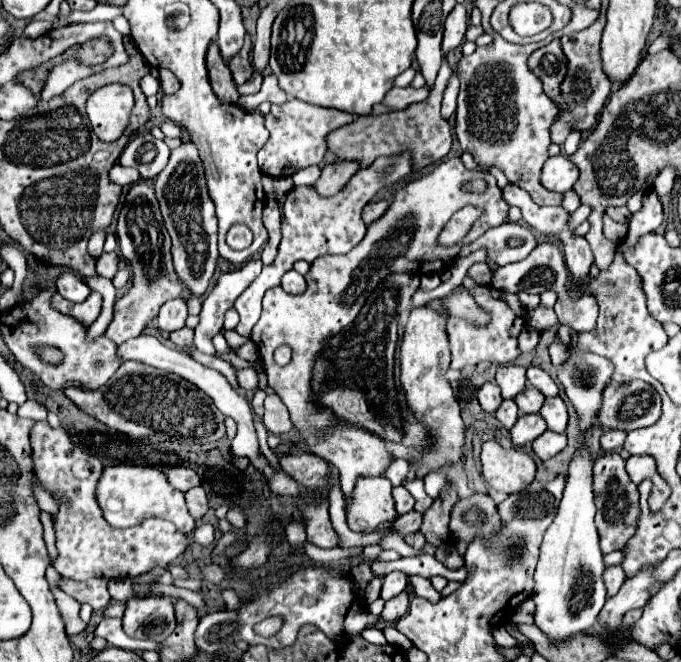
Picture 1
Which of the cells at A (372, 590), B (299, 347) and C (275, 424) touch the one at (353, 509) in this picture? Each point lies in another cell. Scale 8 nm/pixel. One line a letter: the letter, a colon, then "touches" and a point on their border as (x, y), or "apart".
A: apart
B: touches (360, 476)
C: apart

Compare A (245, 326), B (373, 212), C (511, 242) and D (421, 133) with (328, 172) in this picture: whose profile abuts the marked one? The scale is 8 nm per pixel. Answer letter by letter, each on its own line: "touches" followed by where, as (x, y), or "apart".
A: touches (338, 192)
B: apart
C: apart
D: touches (350, 160)

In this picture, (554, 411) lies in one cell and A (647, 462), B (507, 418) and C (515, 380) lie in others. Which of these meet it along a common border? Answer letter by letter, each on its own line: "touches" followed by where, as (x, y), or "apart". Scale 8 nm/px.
A: apart
B: apart
C: apart

